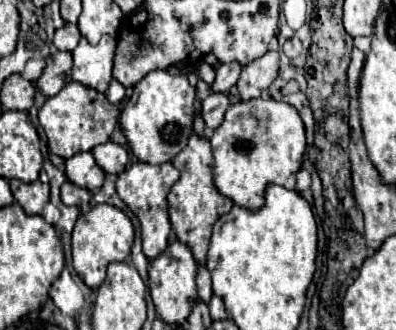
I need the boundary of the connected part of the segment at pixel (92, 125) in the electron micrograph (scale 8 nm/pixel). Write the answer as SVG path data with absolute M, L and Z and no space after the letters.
M69 82L59 94L47 98L47 102L39 108L39 122L47 134L51 152L67 160L73 154L89 152L97 144L105 144L119 122L119 108L111 104L103 92L81 82Z

